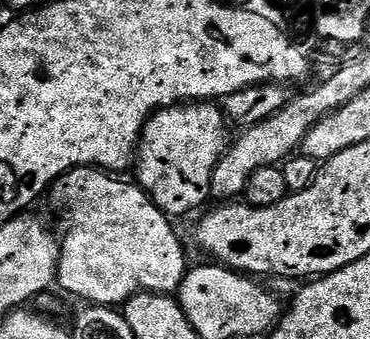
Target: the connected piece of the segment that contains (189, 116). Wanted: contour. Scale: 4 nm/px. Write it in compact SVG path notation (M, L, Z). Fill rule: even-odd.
M212 101L168 106L165 110L158 110L149 119L149 123L141 134L141 142L137 145L135 182L163 213L170 216L189 214L192 210L200 211L206 205L204 202L210 201L215 164L219 164L219 160L225 155L227 149L225 126L227 127L227 119L222 107Z

